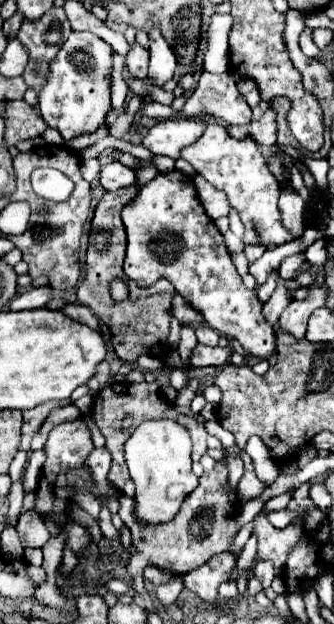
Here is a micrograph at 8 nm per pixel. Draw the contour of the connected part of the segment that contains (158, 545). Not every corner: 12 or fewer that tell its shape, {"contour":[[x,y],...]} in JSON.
{"contour":[[228,463],[200,477],[170,523],[140,525],[116,493],[136,555],[186,575],[228,551],[240,505],[228,501]]}

